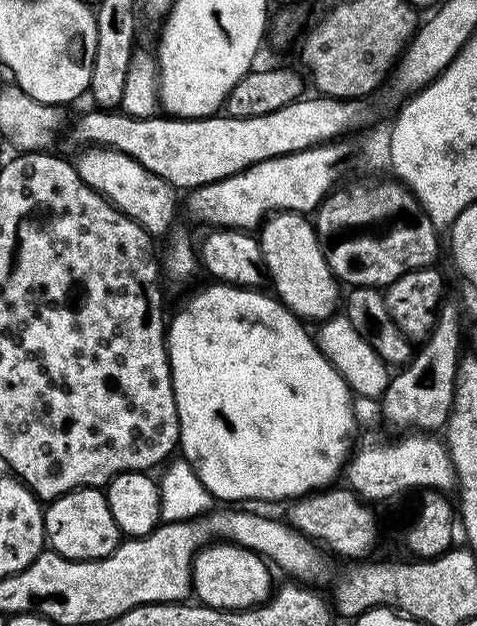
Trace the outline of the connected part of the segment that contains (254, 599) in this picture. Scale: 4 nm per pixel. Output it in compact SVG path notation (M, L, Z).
M212 543L195 554L195 563L191 566L191 583L193 593L202 604L211 605L214 609L249 609L262 605L273 592L271 573L268 562L258 553L242 549L239 545L230 543Z

